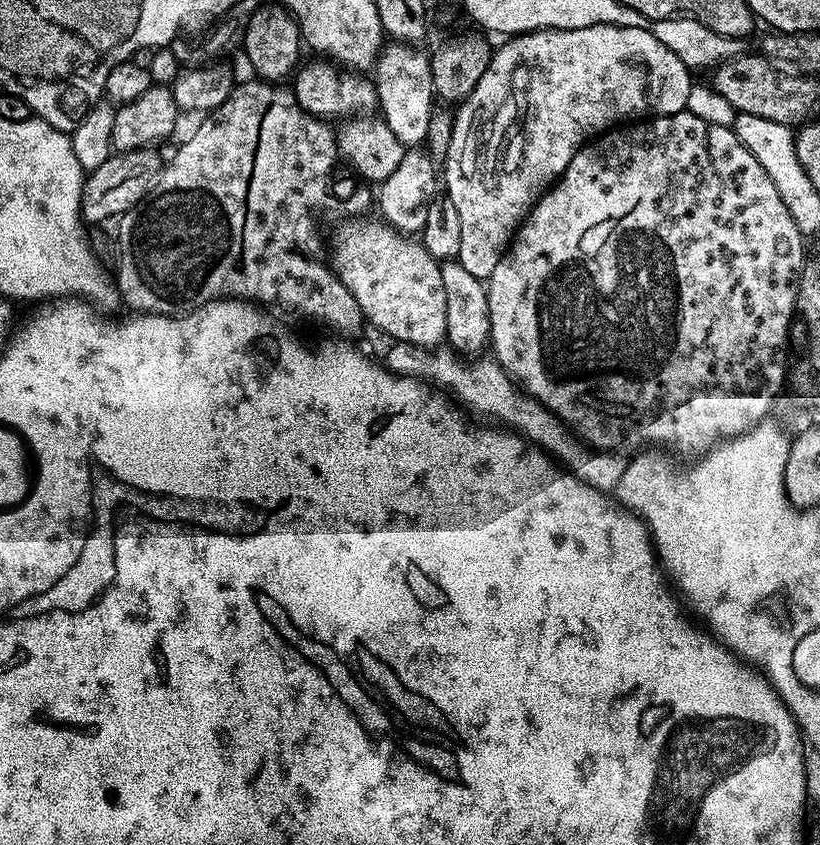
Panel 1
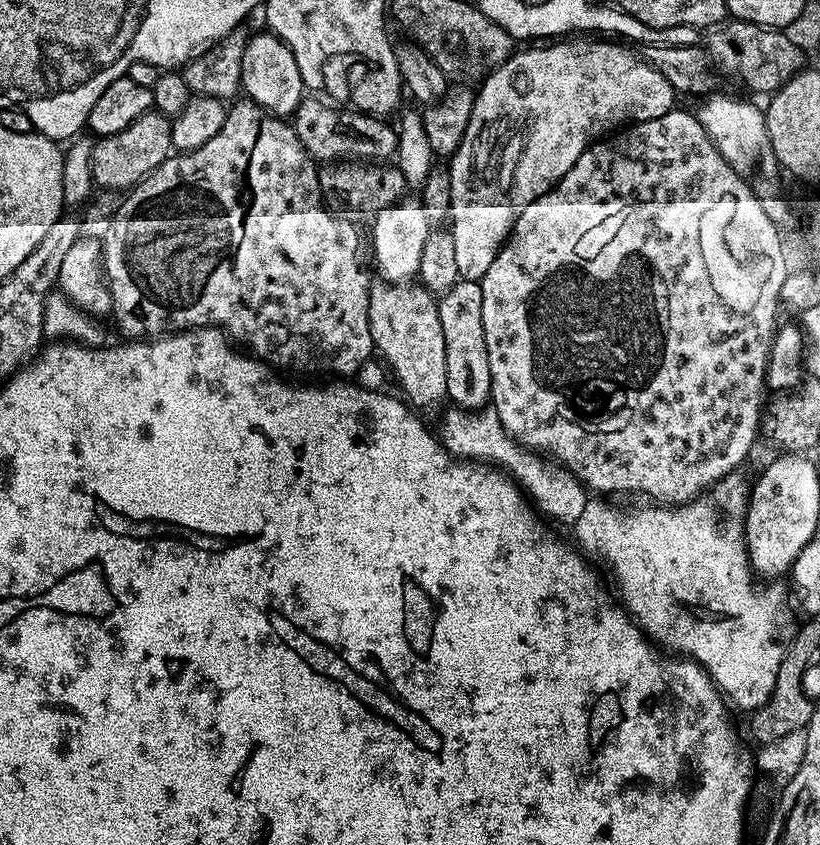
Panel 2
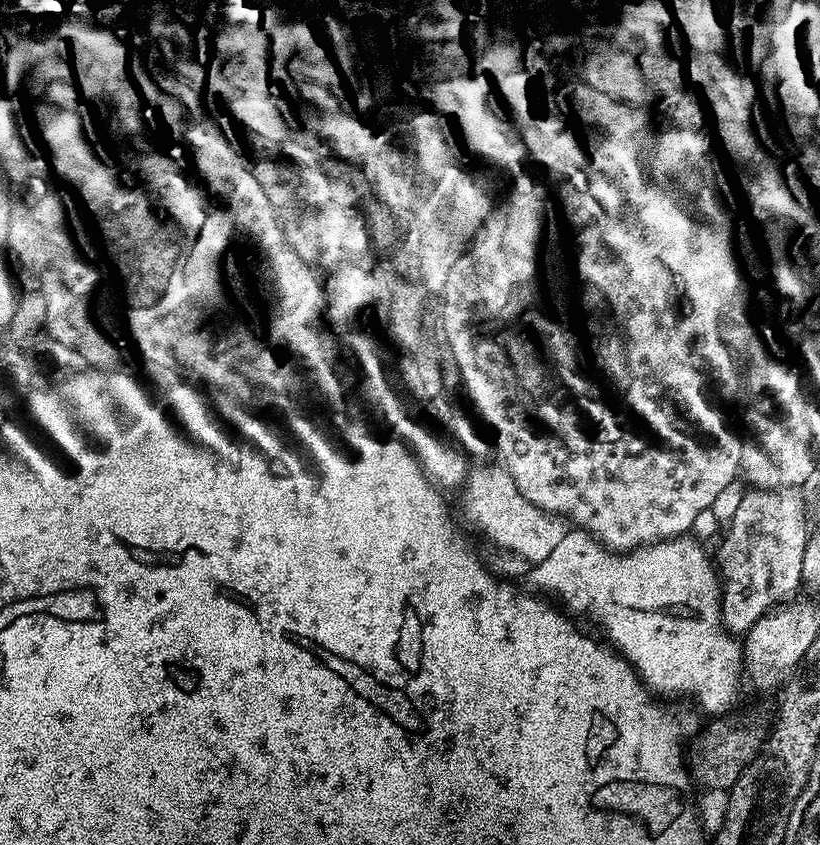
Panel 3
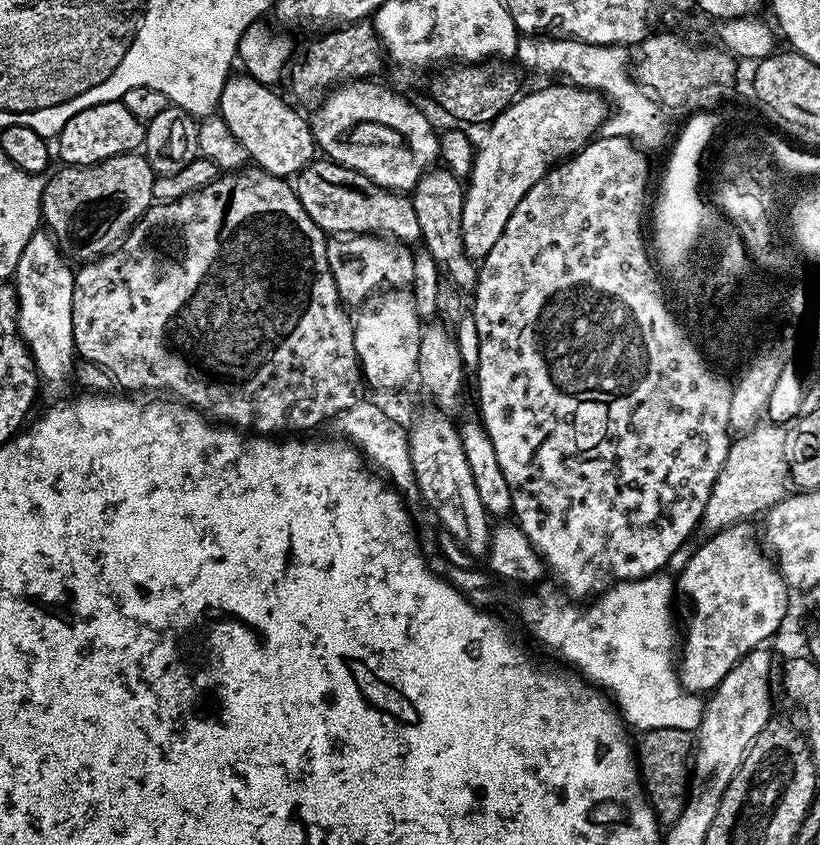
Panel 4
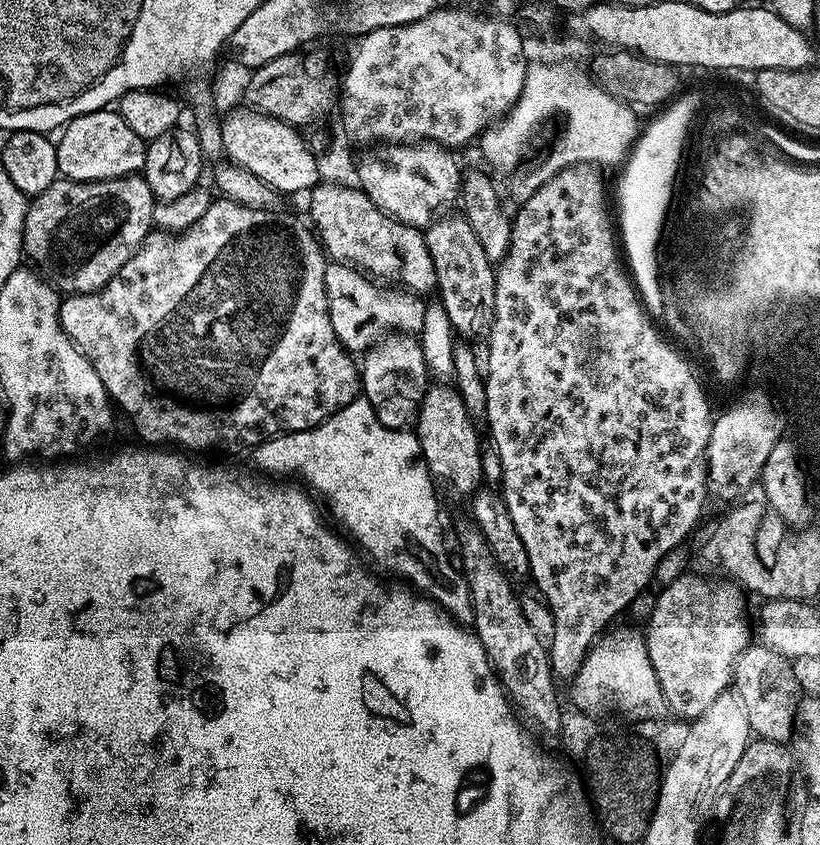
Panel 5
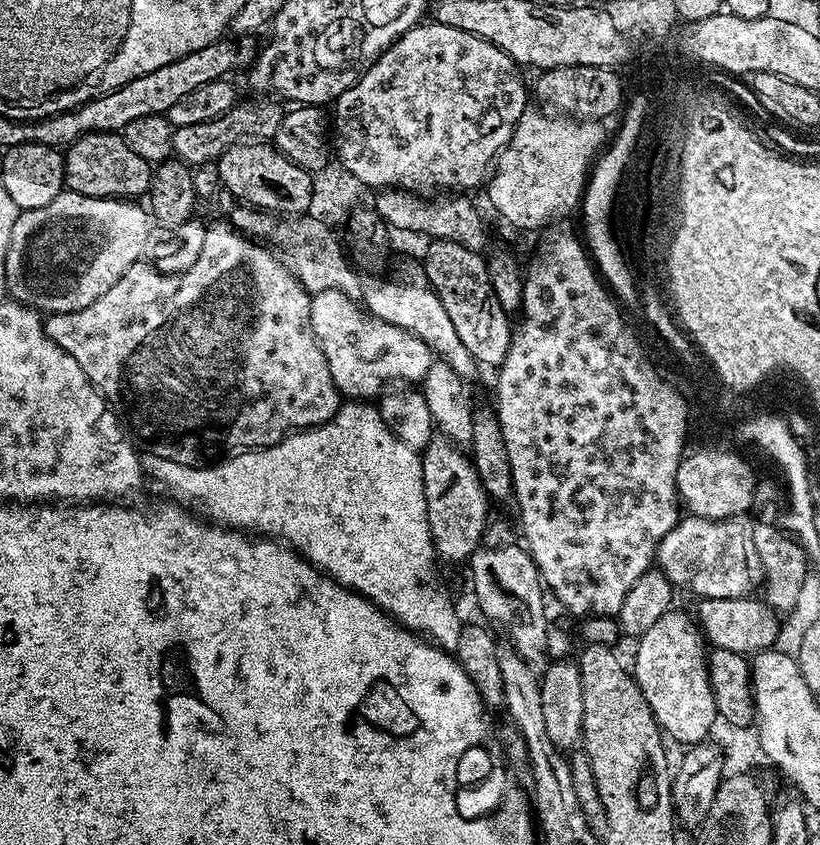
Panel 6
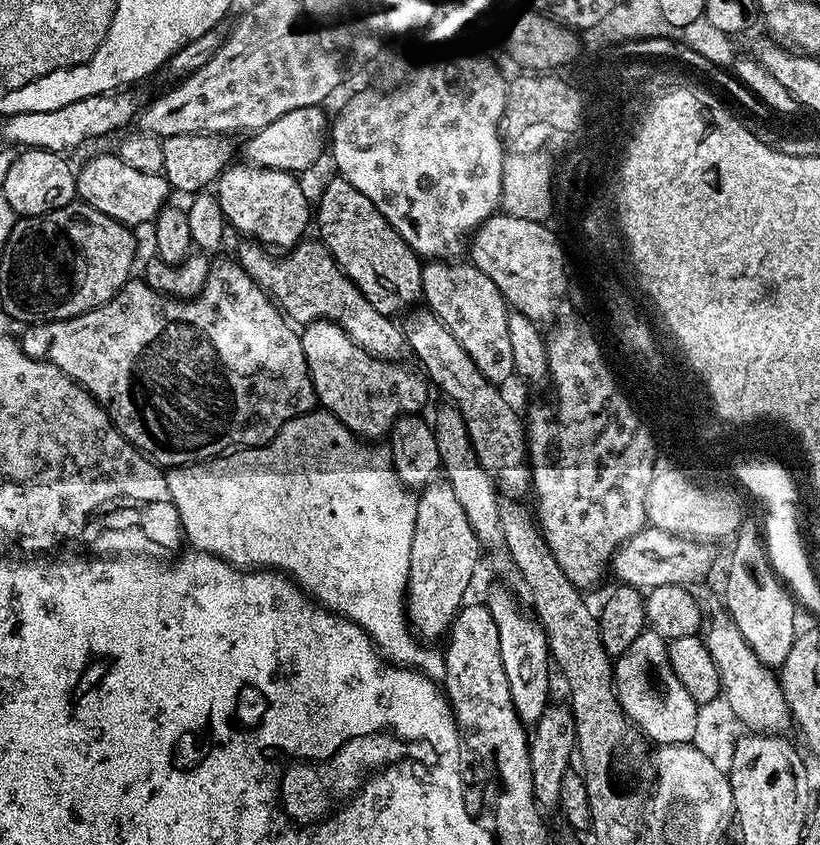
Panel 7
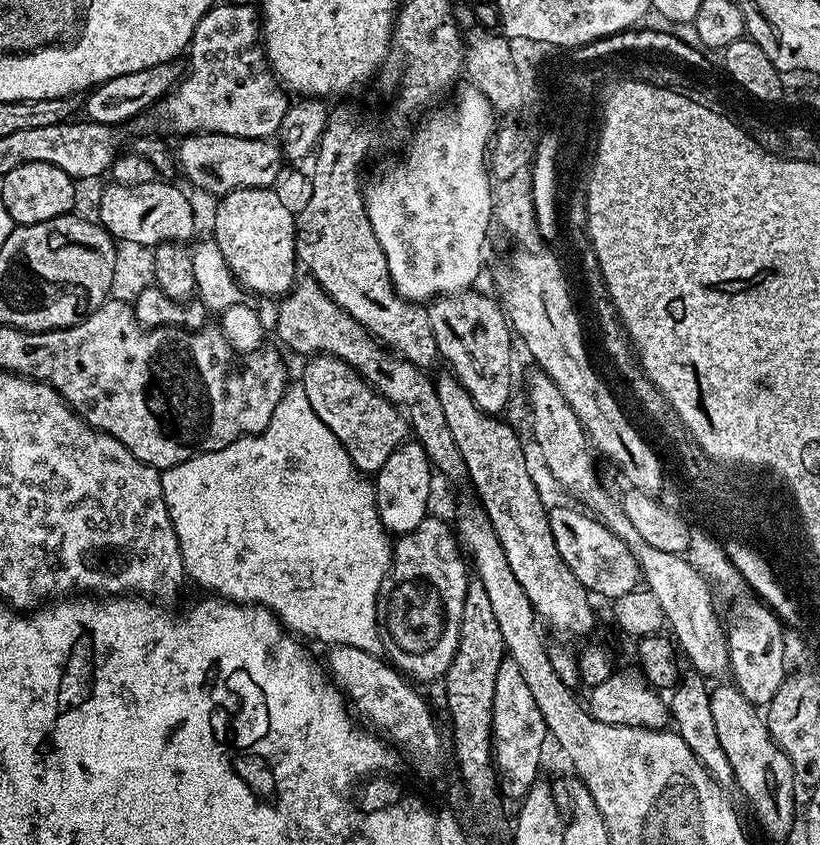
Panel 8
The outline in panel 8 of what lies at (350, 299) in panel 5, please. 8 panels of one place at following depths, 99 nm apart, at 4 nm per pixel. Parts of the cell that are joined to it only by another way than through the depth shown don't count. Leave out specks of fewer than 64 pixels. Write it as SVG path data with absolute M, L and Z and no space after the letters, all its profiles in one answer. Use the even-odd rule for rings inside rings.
M317 354L311 357L304 368L302 383L314 414L330 426L334 438L342 442L359 472L379 472L386 458L409 439L410 425L404 413L337 356Z

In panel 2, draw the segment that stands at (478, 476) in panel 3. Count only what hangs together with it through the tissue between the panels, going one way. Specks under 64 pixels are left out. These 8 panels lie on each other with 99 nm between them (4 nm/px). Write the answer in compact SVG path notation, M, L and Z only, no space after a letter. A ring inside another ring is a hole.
M456 406L449 407L449 409L444 416L444 425L438 428L445 448L455 450L457 453L460 451L464 455L461 457L471 458L476 462L491 462L493 465L501 466L511 477L522 482L531 503L549 521L552 519L560 524L572 525L580 521L582 510L588 504L590 496L579 479L572 478L572 481L567 484L566 481L552 476L551 470L534 453L527 452L526 449L519 448L515 444L517 441L504 429L495 411L461 410Z

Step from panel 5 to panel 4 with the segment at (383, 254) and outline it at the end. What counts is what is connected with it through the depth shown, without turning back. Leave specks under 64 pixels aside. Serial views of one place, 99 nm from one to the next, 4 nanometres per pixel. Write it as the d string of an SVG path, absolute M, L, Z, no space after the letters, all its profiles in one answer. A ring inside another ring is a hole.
M313 159L307 168L296 173L294 187L306 214L310 214L310 218L325 234L371 234L409 246L420 240L418 214L414 214L414 206L407 195L376 185L362 173L336 164L333 160Z

